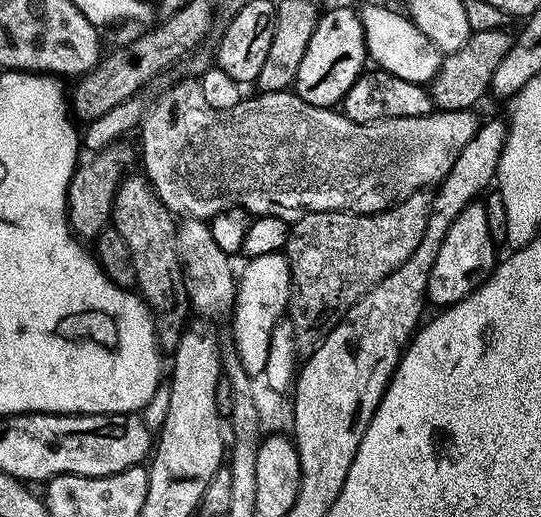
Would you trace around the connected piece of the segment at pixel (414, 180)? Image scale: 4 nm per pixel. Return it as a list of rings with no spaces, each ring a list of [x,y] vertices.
[[[201,80],[178,81],[170,85],[166,90],[155,96],[153,104],[143,118],[140,126],[142,133],[142,151],[140,147],[140,163],[146,168],[144,177],[151,188],[157,193],[159,199],[167,206],[170,212],[179,218],[212,219],[218,213],[226,212],[228,207],[237,207],[246,210],[254,217],[280,217],[285,218],[286,213],[301,215],[307,213],[337,213],[345,211],[348,213],[381,213],[382,210],[390,208],[404,200],[409,193],[429,190],[437,186],[439,181],[444,180],[448,171],[452,171],[452,163],[456,163],[456,155],[464,151],[464,143],[474,137],[480,124],[480,117],[474,111],[444,110],[431,111],[419,117],[393,117],[383,121],[369,121],[368,123],[356,123],[348,119],[346,114],[337,108],[317,109],[312,103],[304,103],[297,93],[283,91],[280,93],[259,92],[258,97],[247,96],[238,102],[236,107],[229,109],[217,109],[208,99],[204,99]]]

